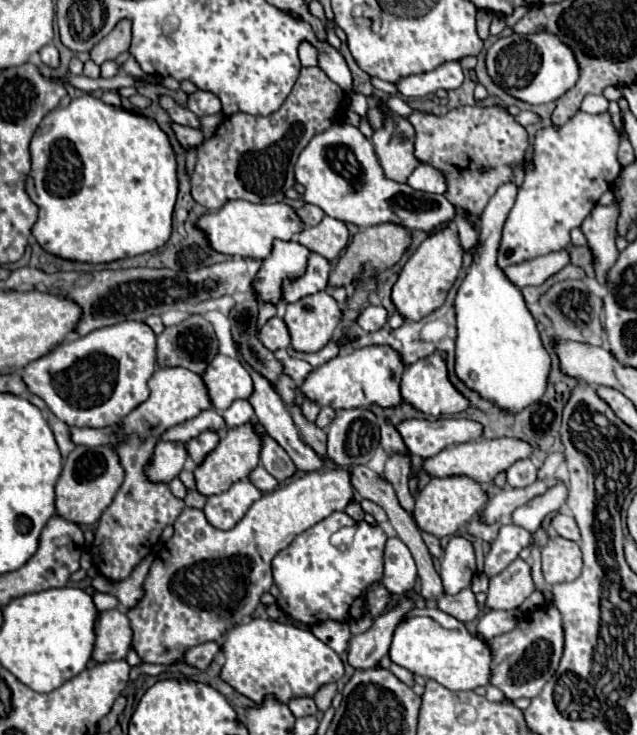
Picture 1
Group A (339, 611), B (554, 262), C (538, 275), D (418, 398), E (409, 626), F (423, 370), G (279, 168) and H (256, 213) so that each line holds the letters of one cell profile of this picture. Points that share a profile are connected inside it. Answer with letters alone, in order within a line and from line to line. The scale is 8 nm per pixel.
A
B C
D F
E
G
H

